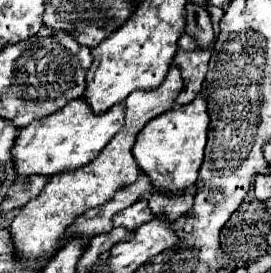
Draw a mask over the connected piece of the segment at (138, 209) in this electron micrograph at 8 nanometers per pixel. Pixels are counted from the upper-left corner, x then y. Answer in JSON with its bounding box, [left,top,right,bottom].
[113,196,153,230]

